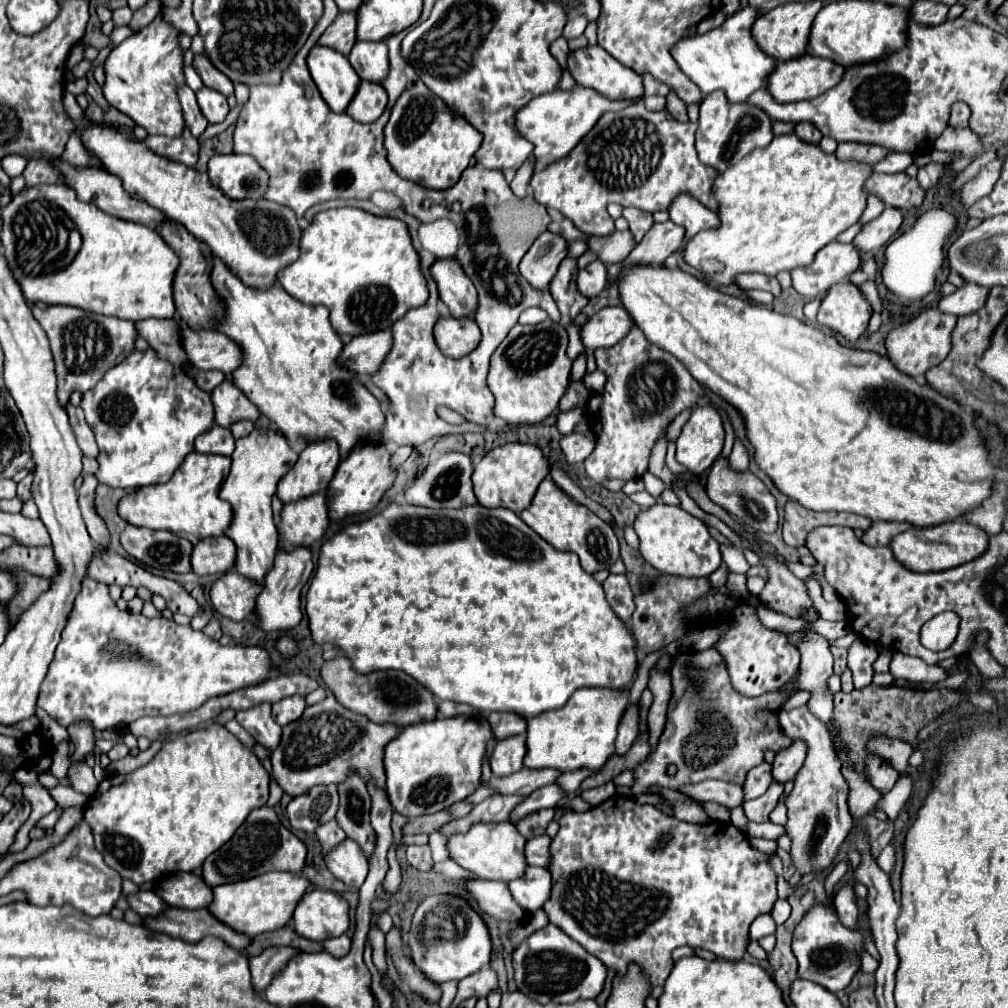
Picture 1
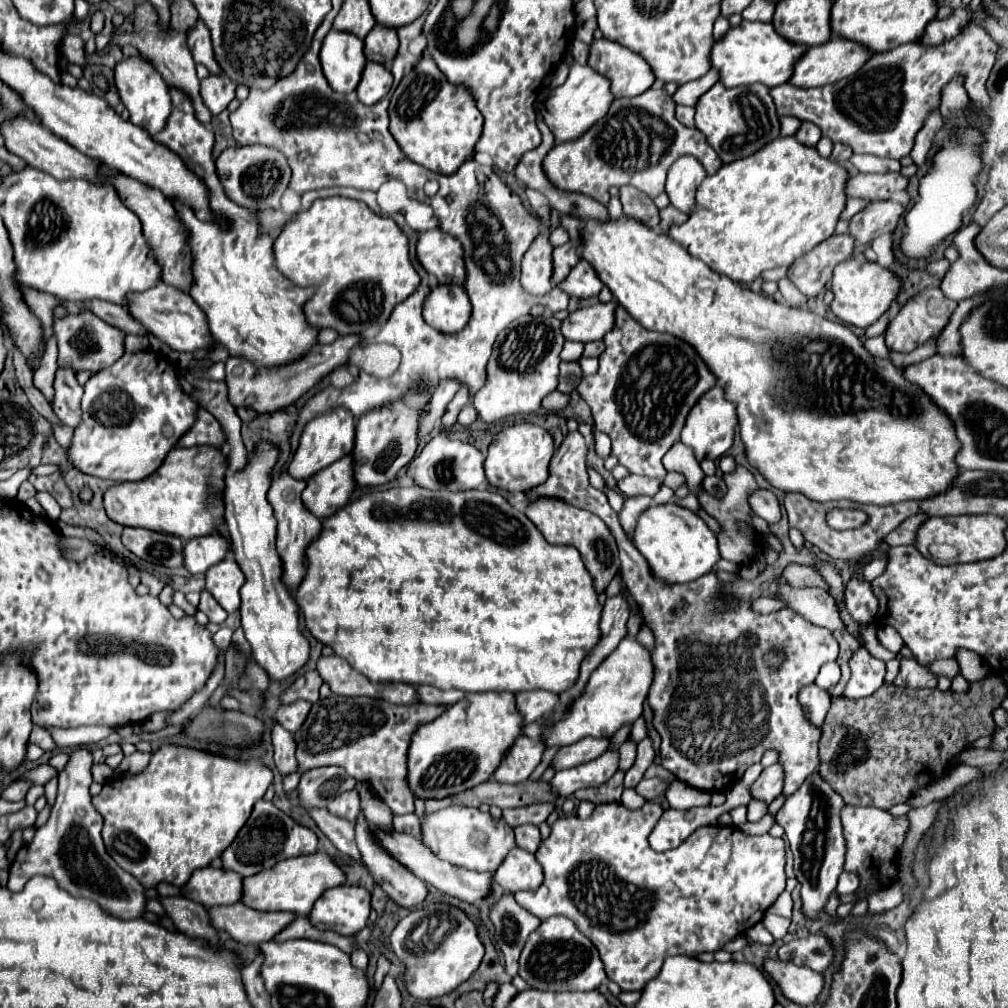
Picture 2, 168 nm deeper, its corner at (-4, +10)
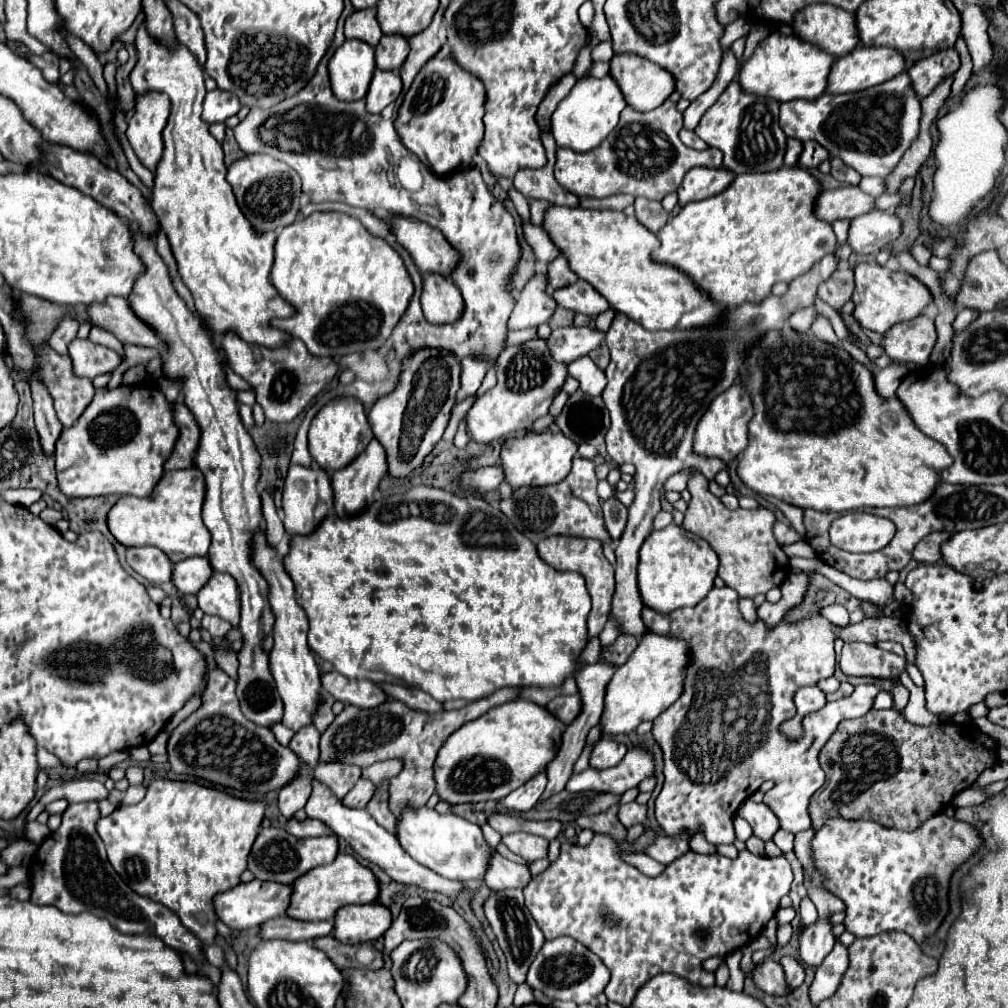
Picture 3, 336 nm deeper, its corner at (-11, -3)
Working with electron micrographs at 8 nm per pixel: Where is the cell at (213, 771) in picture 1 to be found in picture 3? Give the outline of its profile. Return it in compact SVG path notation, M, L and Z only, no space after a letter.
M154 779L140 803L118 805L108 817L100 817L96 831L106 845L108 861L130 889L140 895L148 895L156 903L162 903L164 907L174 911L186 929L190 929L202 943L212 945L216 935L212 897L240 883L240 873L246 869L246 859L258 835L264 809L264 801L258 803L242 797L232 797L226 791L204 787L194 781Z

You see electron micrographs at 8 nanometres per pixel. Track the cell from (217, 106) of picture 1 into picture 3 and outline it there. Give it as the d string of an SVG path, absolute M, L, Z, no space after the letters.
M214 89L214 91L208 91L204 97L202 119L206 123L224 123L228 117L236 115L238 111L240 111L238 97L230 95L228 91Z

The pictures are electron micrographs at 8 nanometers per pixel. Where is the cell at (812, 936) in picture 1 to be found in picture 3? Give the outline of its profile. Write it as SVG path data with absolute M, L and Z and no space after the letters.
M784 957L780 963L782 963L784 971L786 971L786 979L788 979L788 983L790 983L790 989L800 987L800 985L804 983L804 979L806 979L806 969L804 969L804 965L798 963L798 961L792 959L792 957Z

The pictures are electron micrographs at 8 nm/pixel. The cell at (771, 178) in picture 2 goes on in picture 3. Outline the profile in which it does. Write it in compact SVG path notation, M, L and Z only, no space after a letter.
M784 165L778 171L766 173L736 175L722 193L682 207L680 213L672 217L672 221L666 223L662 231L656 233L660 247L654 249L652 255L660 263L670 263L686 271L698 287L708 291L712 299L720 301L728 309L738 307L744 301L760 303L770 295L774 283L790 283L792 279L808 273L810 267L814 267L822 257L836 251L836 235L832 231L832 225L818 219L814 213L820 193L820 181L798 165Z

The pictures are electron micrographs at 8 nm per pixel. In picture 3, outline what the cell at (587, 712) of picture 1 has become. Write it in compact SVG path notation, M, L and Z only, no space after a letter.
M646 633L640 639L640 645L630 655L630 659L618 667L618 673L610 679L604 697L604 713L600 719L600 729L606 735L632 733L640 723L654 721L662 711L678 699L682 693L682 679L688 663L688 647L686 643L654 633Z

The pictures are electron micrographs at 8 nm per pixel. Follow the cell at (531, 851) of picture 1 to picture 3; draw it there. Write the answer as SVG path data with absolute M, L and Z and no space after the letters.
M512 833L502 837L502 841L508 845L510 851L514 851L516 855L520 855L524 861L532 863L536 859L542 859L548 855L548 841L538 837L538 835L530 835L530 833Z

